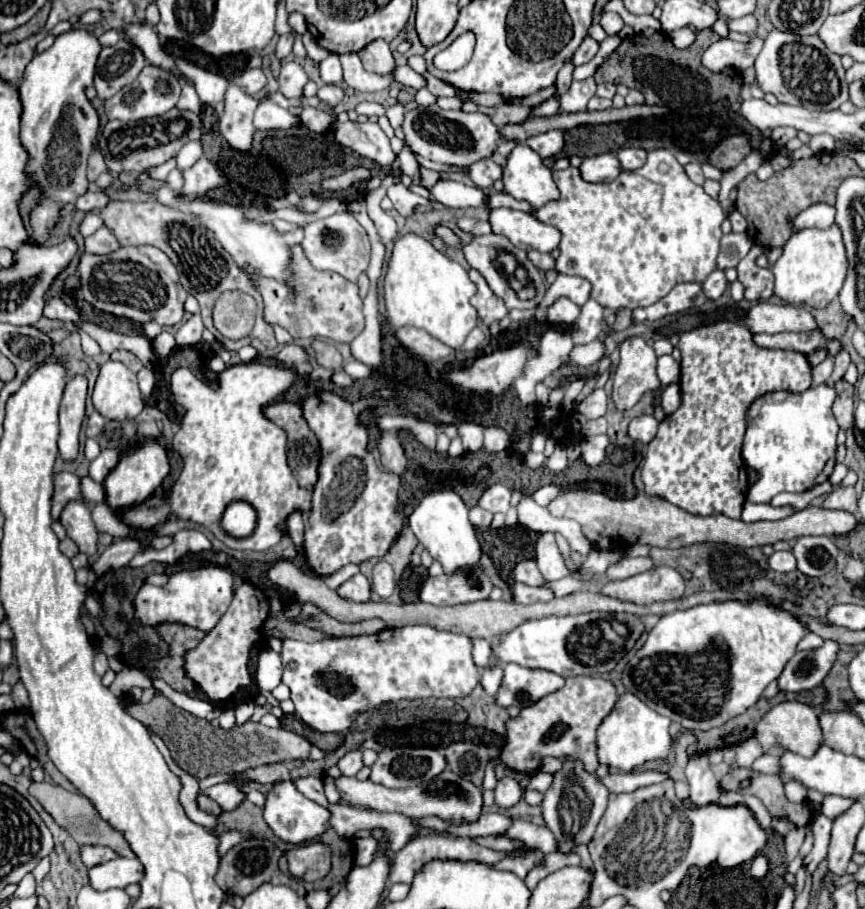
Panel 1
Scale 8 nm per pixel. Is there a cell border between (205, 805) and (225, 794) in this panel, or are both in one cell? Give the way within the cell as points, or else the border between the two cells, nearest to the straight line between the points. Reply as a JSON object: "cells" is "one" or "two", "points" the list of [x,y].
{"cells":"two","points":[[200,794],[209,796],[211,799],[214,799],[223,808],[223,812]]}

